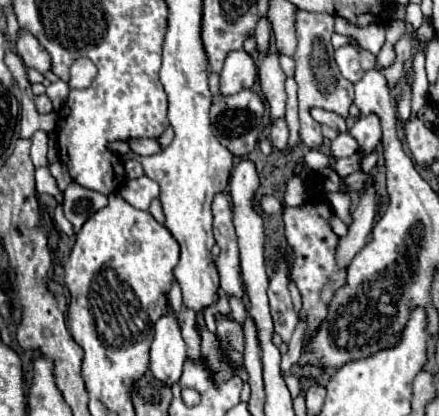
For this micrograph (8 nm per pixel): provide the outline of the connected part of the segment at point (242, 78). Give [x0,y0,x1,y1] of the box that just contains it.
[220,50,256,96]

